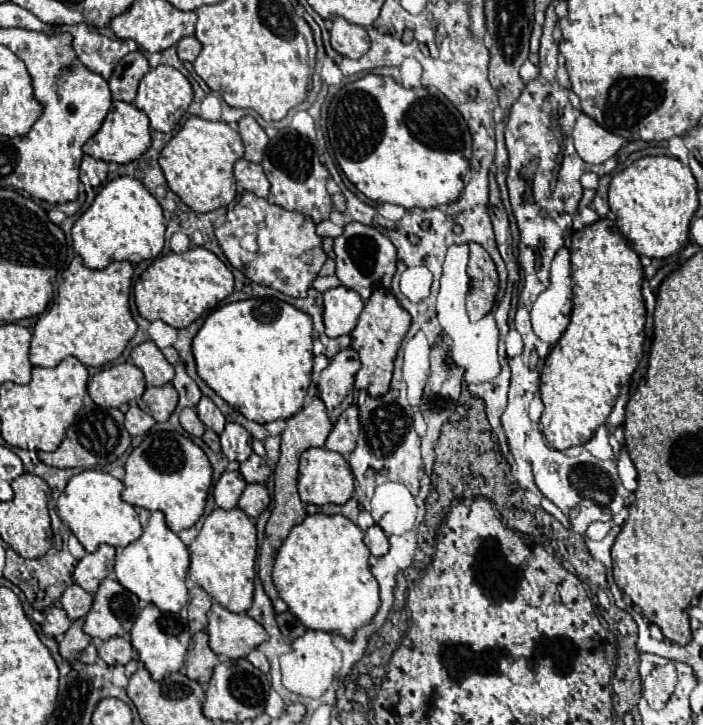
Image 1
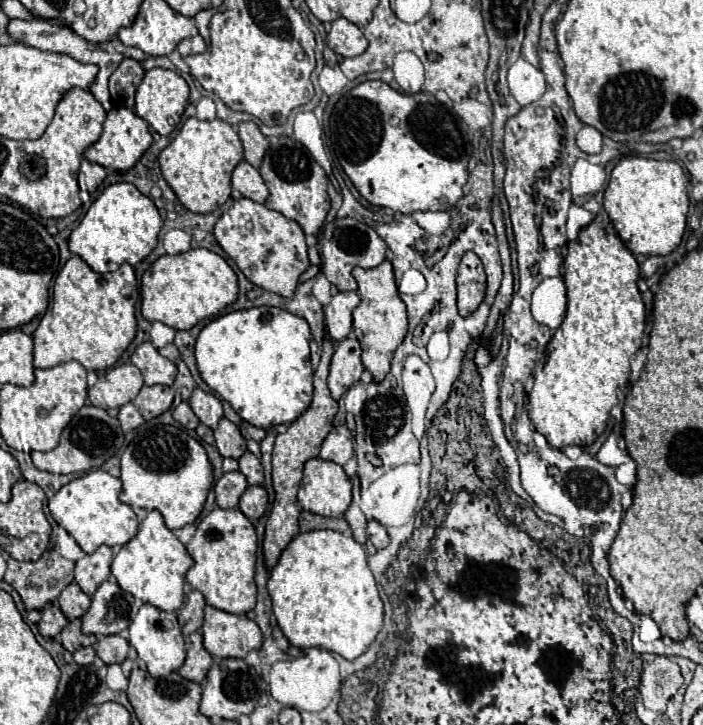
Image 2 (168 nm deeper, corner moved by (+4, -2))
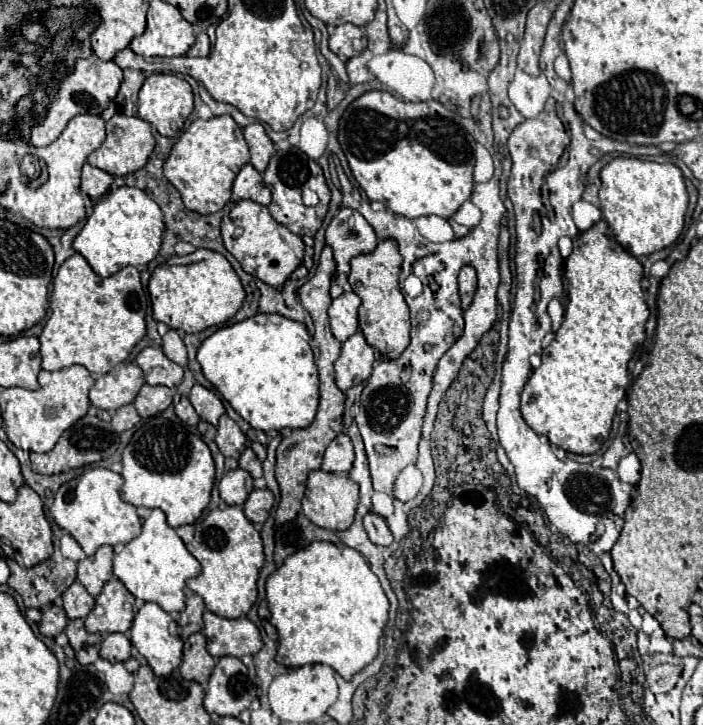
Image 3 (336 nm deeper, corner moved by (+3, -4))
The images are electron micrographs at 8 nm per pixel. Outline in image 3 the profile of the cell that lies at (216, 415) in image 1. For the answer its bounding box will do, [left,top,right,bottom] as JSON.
[189,384,225,426]

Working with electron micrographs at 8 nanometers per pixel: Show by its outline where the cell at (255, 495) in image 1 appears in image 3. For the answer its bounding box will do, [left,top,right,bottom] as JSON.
[243,488,275,524]

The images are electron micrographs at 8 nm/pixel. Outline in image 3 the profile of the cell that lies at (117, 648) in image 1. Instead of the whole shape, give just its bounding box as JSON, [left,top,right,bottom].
[99,634,131,662]

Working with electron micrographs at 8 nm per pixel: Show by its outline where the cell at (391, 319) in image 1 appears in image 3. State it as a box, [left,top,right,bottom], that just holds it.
[349,240,409,358]

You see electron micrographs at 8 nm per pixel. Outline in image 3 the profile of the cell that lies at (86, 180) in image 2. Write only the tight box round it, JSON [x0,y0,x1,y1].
[81,164,113,198]

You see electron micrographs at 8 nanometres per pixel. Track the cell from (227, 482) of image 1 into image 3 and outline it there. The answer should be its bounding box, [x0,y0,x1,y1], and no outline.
[219,468,253,506]

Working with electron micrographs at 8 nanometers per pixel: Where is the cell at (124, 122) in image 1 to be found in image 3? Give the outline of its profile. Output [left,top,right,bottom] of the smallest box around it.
[87,112,155,176]

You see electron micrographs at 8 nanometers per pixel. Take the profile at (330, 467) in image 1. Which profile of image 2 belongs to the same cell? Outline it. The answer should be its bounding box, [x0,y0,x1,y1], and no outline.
[298,458,352,518]

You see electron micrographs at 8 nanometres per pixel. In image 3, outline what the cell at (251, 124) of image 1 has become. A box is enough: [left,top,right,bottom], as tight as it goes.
[243,122,275,172]

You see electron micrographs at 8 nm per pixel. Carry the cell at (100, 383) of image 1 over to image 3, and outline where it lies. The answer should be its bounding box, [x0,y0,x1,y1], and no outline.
[89,364,145,410]

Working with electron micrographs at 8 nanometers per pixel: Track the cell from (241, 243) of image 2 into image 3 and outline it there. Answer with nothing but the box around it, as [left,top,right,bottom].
[221,200,305,290]

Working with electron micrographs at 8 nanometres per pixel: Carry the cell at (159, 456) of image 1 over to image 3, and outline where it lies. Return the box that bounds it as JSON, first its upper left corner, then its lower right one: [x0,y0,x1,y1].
[121,406,215,528]

